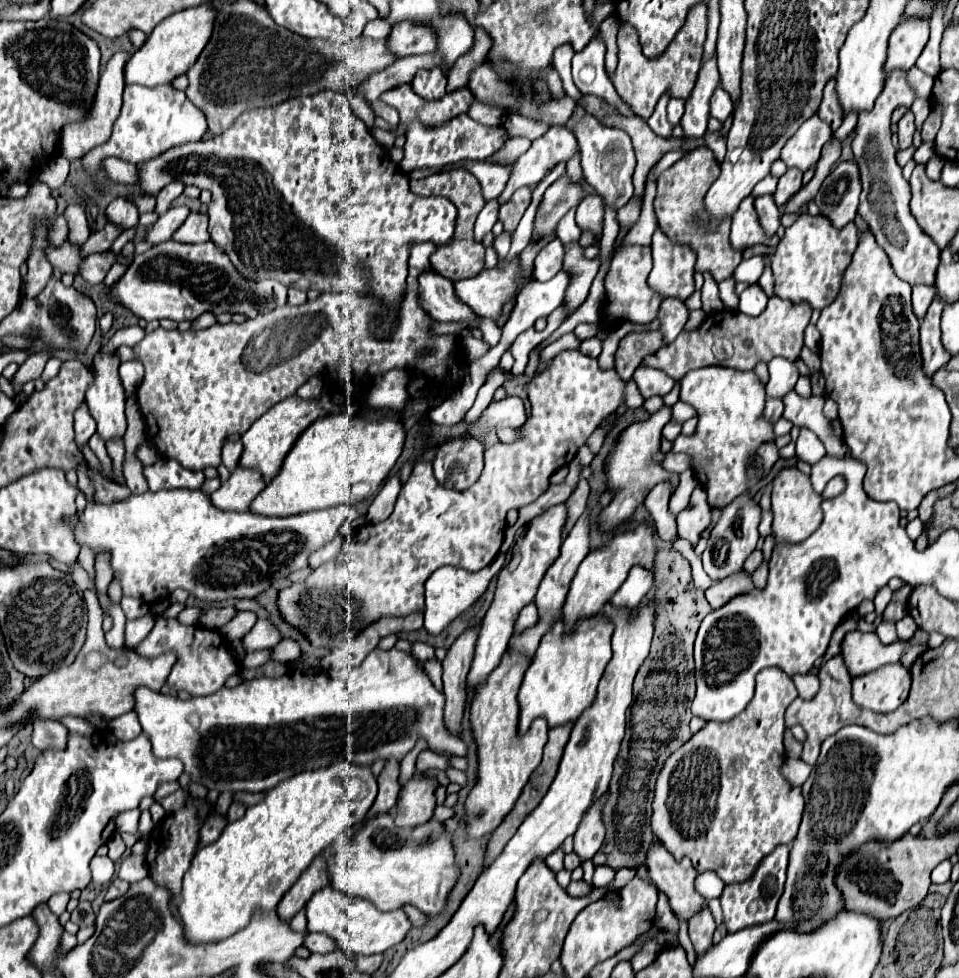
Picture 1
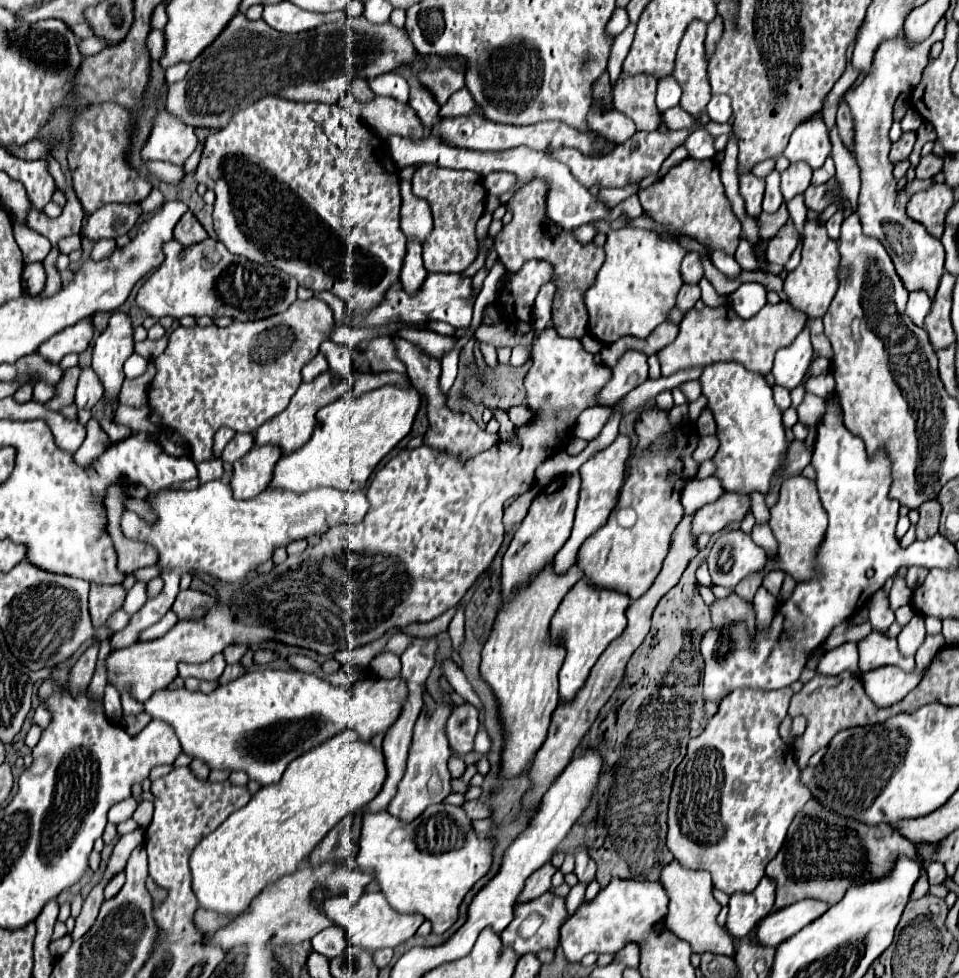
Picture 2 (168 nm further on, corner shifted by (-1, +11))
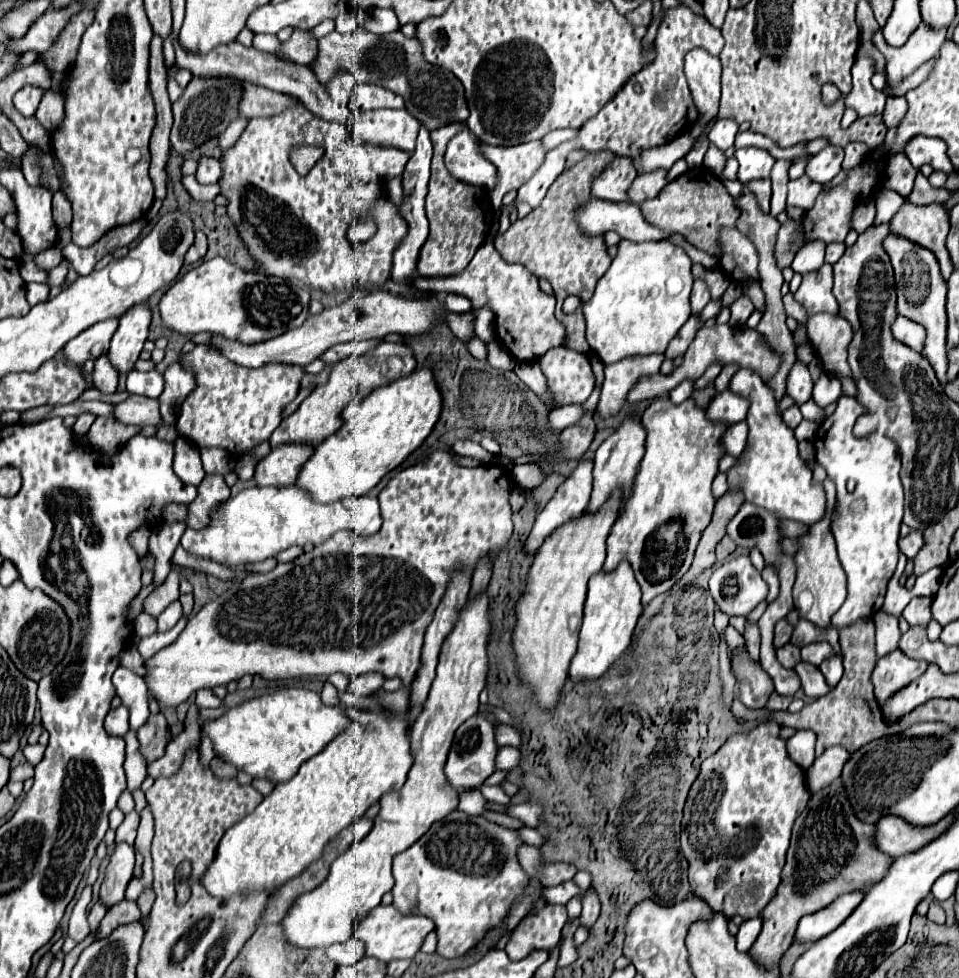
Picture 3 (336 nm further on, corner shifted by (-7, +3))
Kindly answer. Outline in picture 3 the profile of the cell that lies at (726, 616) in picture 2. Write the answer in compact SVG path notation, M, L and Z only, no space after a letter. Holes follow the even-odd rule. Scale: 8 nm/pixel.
M747 651L739 653L731 661L733 675L739 685L739 699L747 709L763 709L767 705L769 695L773 693L771 677L761 669L761 665L753 663Z

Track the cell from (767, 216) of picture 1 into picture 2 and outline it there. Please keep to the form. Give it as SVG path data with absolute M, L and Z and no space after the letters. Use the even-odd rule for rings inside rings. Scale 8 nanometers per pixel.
M773 171L765 177L767 181L767 189L765 189L765 197L763 197L763 211L765 213L775 213L779 209L779 205L783 203L783 195L779 191L779 173Z

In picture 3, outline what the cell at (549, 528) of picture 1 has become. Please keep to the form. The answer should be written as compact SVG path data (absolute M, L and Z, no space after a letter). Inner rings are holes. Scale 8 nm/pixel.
M581 459L579 465L569 473L569 477L557 487L551 501L537 515L533 531L525 543L525 551L535 555L545 537L553 529L581 517L585 505L589 503L591 483L593 483L593 459Z

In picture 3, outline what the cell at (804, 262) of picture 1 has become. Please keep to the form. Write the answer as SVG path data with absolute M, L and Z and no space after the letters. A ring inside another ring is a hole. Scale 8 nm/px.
M823 265L821 269L803 275L803 283L795 293L795 299L807 309L807 315L815 313L831 313L839 311L837 299L831 293L833 287L833 269L831 265Z

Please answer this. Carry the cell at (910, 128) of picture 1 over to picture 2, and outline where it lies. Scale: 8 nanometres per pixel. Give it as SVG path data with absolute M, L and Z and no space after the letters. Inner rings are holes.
M905 131L905 133L901 135L901 139L893 143L891 153L889 153L889 159L891 159L893 163L897 163L897 161L901 161L901 159L907 159L909 153L911 153L911 147L913 147L913 143L915 143L915 139L917 139L917 133L915 133L915 131Z

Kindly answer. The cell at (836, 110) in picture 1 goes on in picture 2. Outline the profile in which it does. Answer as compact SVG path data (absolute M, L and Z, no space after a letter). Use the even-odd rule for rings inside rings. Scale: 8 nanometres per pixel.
M847 101L839 103L837 129L839 129L841 141L847 145L847 149L851 149L851 145L853 145L853 119L851 119L851 109L849 109Z

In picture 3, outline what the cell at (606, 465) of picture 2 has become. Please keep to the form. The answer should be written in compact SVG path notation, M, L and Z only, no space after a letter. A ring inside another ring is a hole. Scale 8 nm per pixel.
M625 417L623 423L619 425L619 429L607 437L601 447L595 453L595 469L593 469L593 493L591 493L591 501L589 501L589 511L599 509L611 495L611 491L615 489L623 489L625 499L629 497L631 485L633 485L633 477L637 473L637 465L643 457L645 451L645 427L641 425L641 421L637 417Z

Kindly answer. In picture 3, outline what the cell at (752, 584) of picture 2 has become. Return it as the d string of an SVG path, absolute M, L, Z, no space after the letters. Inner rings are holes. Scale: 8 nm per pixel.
M745 623L745 645L751 661L759 661L759 629L755 623Z

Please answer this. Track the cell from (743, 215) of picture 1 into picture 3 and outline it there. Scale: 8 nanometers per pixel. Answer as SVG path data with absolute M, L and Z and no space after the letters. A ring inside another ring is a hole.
M755 179L747 183L747 187L755 193L763 213L769 213L769 199L771 199L771 181L769 179Z

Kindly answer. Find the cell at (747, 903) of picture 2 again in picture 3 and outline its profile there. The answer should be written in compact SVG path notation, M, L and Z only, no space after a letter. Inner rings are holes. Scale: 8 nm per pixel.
M755 917L751 921L743 921L743 925L739 927L739 933L737 933L737 949L747 953L751 949L751 945L755 943L759 931L761 931L761 919L759 917Z

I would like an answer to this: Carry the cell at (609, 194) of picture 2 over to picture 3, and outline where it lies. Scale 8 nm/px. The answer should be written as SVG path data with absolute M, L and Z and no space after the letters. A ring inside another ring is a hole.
M655 169L651 173L643 173L633 181L633 185L629 189L629 199L631 199L631 203L641 203L645 199L653 199L653 197L657 197L657 193L661 193L661 189L665 185L667 185L665 169Z

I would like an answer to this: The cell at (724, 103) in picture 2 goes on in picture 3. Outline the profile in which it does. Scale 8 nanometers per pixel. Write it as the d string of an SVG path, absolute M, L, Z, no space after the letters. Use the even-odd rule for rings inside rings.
M717 119L715 127L709 131L707 139L719 147L721 151L727 151L729 147L733 147L735 135L737 135L737 123L733 123L733 119Z

